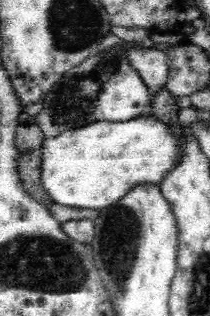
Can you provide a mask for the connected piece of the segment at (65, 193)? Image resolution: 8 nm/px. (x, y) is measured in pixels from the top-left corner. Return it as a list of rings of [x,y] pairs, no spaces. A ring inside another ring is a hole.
[[[140,116],[130,122],[91,122],[79,129],[67,129],[57,136],[45,138],[41,144],[40,184],[50,202],[68,208],[100,210],[120,200],[136,182],[159,184],[164,172],[172,166],[172,137],[164,130],[164,123],[154,117]]]

